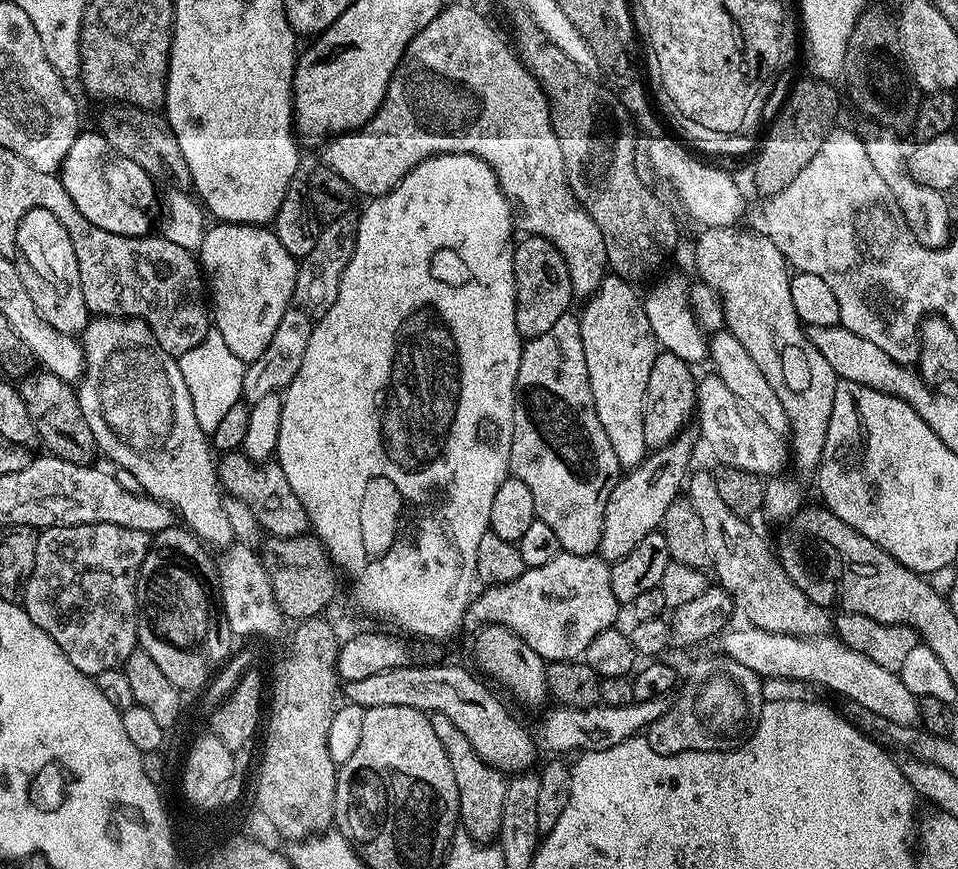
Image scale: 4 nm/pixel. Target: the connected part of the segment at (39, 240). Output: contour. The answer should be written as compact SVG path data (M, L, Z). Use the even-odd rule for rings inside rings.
M30 210L18 226L16 251L22 261L19 265L22 282L26 282L26 290L30 293L34 306L38 306L38 314L42 314L42 318L46 318L46 322L50 322L50 326L54 326L54 330L63 336L76 338L89 331L88 303L80 292L78 258L74 254L74 242L70 242L66 226L62 226L62 222L58 222L50 210Z

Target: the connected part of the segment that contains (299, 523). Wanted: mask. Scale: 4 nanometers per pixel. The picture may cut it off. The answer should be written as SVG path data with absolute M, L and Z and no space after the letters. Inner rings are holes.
M240 450L229 452L219 461L218 479L231 499L241 500L250 506L254 518L269 537L295 538L309 531L306 510L302 502L298 502L298 494L294 494L290 482L286 482L286 474L282 474L279 463L257 462Z

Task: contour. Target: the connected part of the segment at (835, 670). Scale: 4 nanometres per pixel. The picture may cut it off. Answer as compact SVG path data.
M763 626L756 628L740 628L737 632L728 630L719 637L720 648L725 652L727 659L733 664L746 666L751 672L756 673L761 678L773 676L776 680L805 680L808 684L825 684L832 692L837 692L840 696L845 696L845 701L862 706L890 722L894 722L903 728L913 727L920 716L921 705L917 697L906 690L906 686L900 681L899 675L886 666L878 666L878 662L870 662L866 654L858 654L858 650L850 650L835 635L825 634L823 636L783 636L780 632L767 632Z

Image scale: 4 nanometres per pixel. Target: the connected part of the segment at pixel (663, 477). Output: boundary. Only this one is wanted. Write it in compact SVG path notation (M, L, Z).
M685 427L666 446L649 451L637 468L625 471L606 502L606 514L602 518L602 538L598 555L605 562L615 562L626 558L646 534L657 531L663 525L666 510L681 495L690 475L688 463L692 460L692 451L698 444L698 432L695 427Z

